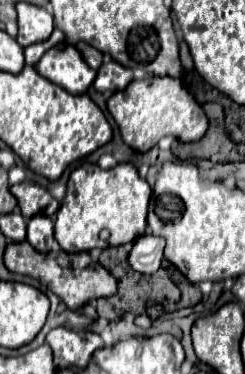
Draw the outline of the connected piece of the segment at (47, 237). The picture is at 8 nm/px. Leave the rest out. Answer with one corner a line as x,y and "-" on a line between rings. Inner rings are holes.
33,216
27,222
27,242
37,248
37,252
51,252
55,246
53,222
47,216

